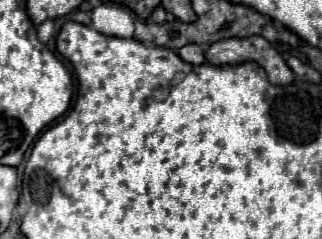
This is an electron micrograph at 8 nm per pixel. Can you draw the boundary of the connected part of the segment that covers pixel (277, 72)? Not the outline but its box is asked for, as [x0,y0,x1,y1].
[206,35,294,85]

